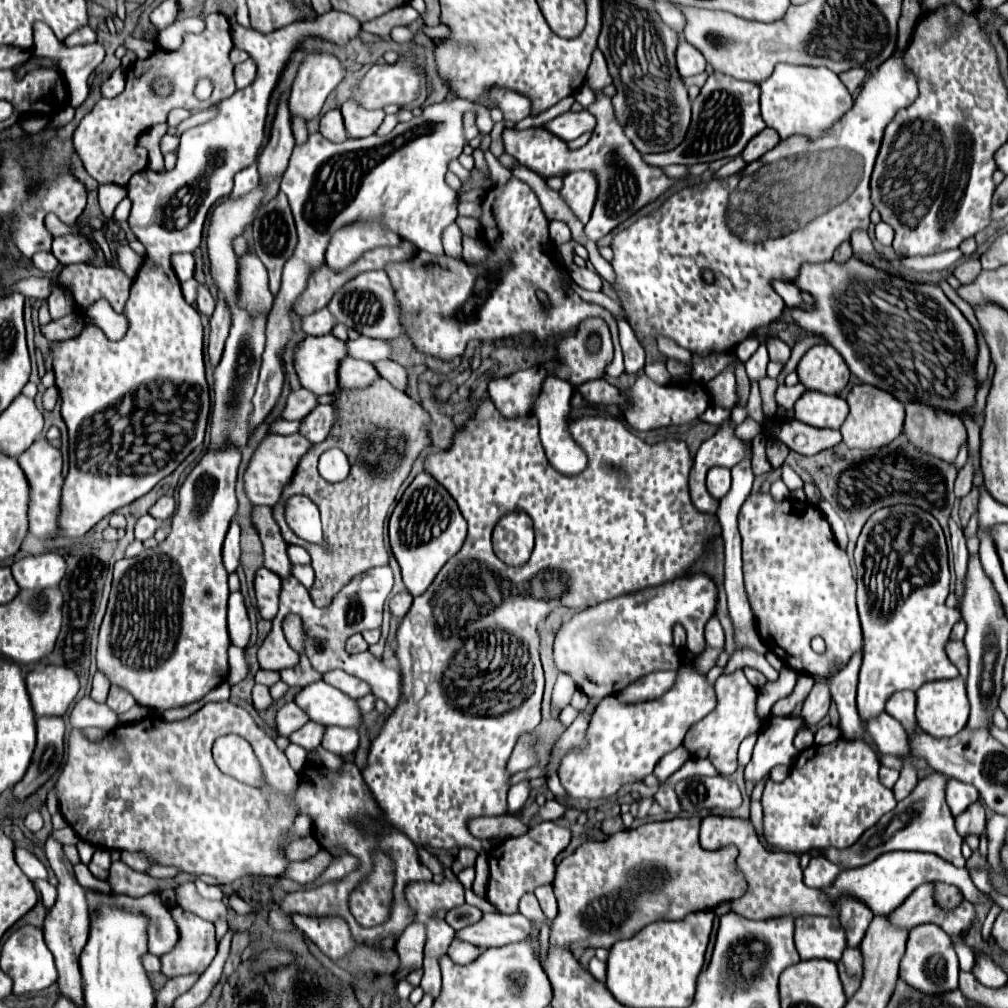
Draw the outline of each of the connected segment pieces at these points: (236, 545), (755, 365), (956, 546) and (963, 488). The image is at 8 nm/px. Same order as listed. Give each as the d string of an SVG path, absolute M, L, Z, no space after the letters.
M236 520L230 522L226 540L224 540L224 548L222 548L222 556L224 556L224 566L228 572L234 572L240 560L240 526Z
M760 344L760 348L754 352L754 356L744 364L746 374L752 382L758 382L766 376L766 364L768 364L768 348L766 344Z
M950 518L950 534L952 534L952 552L954 552L954 572L956 572L956 588L954 594L958 598L956 610L962 610L962 600L964 600L964 584L966 584L966 570L968 570L968 550L966 550L966 540L962 534L962 528Z
M970 457L966 465L959 471L954 485L954 494L958 499L966 496L973 486L974 467Z

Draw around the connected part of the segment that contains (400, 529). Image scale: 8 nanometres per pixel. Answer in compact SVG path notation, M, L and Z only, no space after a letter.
M428 472L418 474L406 488L390 518L390 544L402 568L402 578L412 596L420 596L440 572L440 568L462 548L466 540L466 520L456 500Z

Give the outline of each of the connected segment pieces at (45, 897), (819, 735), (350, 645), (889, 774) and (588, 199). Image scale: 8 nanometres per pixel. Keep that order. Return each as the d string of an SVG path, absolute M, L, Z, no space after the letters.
M34 880L34 886L40 888L40 896L42 896L42 902L46 908L50 908L54 902L56 902L56 888L52 888L48 884L48 880Z
M822 726L816 732L816 744L830 744L840 738L840 730L836 726Z
M354 634L354 636L350 636L348 640L346 640L346 652L350 652L350 654L354 654L354 652L364 652L368 648L368 644L366 644L366 640L362 638L362 634Z
M886 766L880 768L880 782L882 782L884 786L888 786L888 788L892 788L892 786L896 784L898 776L900 776L898 770L892 770L892 768L886 768Z
M592 172L568 174L564 178L560 196L570 206L570 210L580 218L580 222L586 224L590 218L594 200L596 200L596 180L594 180Z

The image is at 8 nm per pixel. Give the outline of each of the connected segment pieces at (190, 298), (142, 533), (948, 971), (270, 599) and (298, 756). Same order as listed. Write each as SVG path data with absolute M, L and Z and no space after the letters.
M194 278L181 283L182 294L186 302L191 305L195 302L198 285L199 283Z
M146 514L146 516L142 516L142 518L136 522L134 534L136 534L138 540L146 540L146 538L152 538L152 536L154 536L154 532L158 530L158 526L160 526L160 522L156 522L150 514Z
M920 924L910 930L906 954L900 966L900 978L906 980L906 984L918 988L918 992L928 996L946 994L958 988L958 972L958 958L952 948L950 936L938 924Z
M260 568L256 572L256 600L258 600L258 610L262 614L262 618L272 620L278 612L278 596L282 590L282 578L274 576L274 572L270 572L268 568Z
M290 744L290 746L286 748L286 756L288 756L288 760L290 760L290 766L292 766L296 772L300 772L300 770L306 766L306 754L302 752L300 746Z

